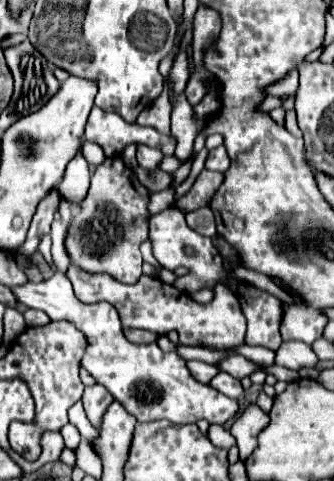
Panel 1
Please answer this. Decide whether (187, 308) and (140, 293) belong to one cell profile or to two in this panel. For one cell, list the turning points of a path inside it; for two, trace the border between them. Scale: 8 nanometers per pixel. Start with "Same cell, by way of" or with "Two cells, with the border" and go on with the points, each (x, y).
Same cell, by way of (169, 309)

